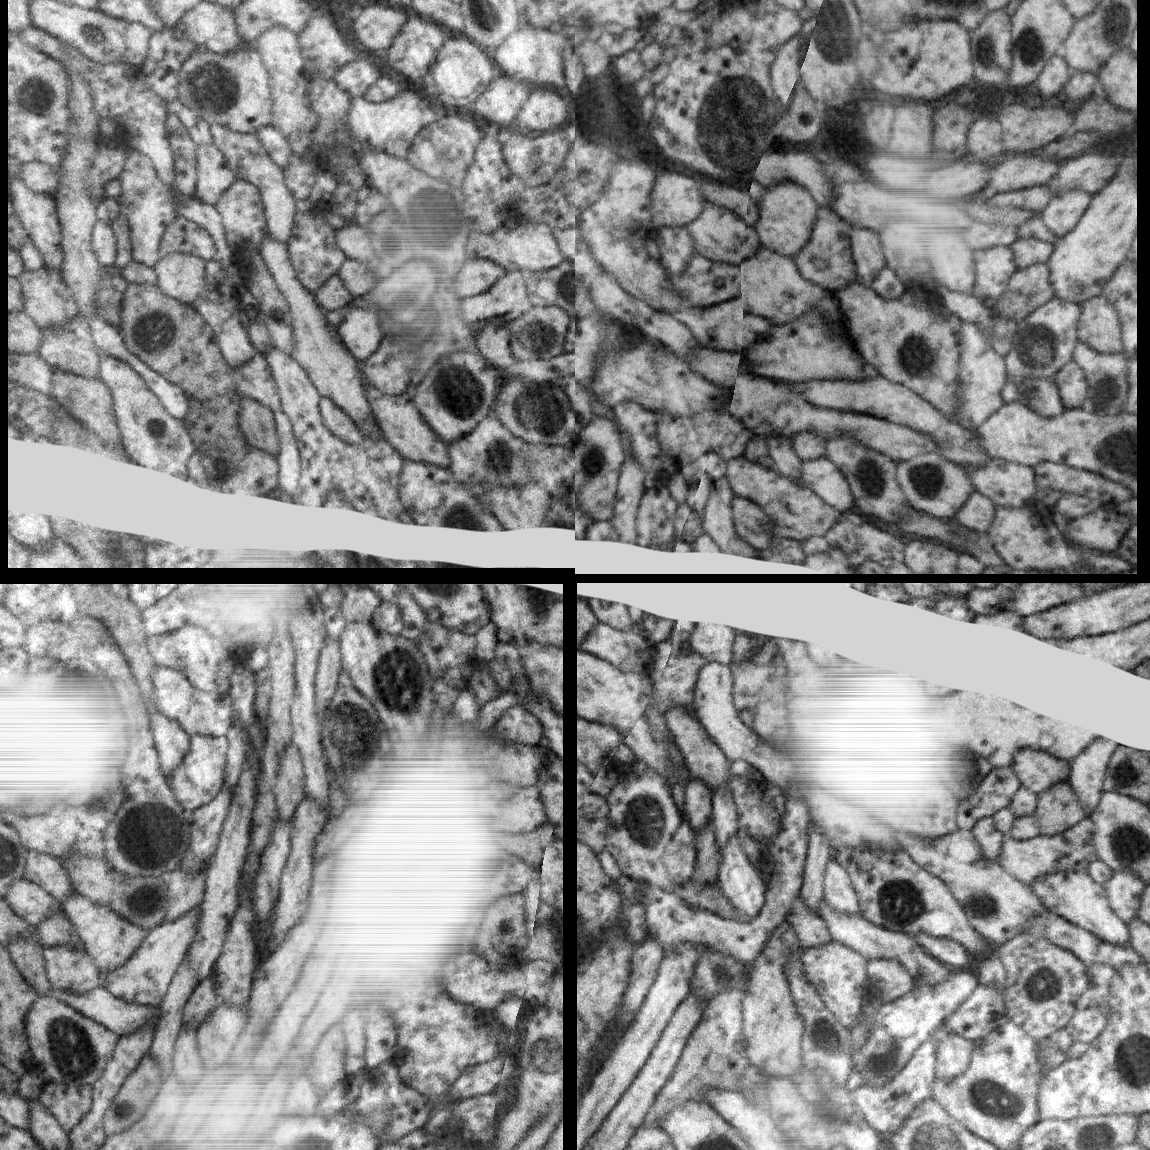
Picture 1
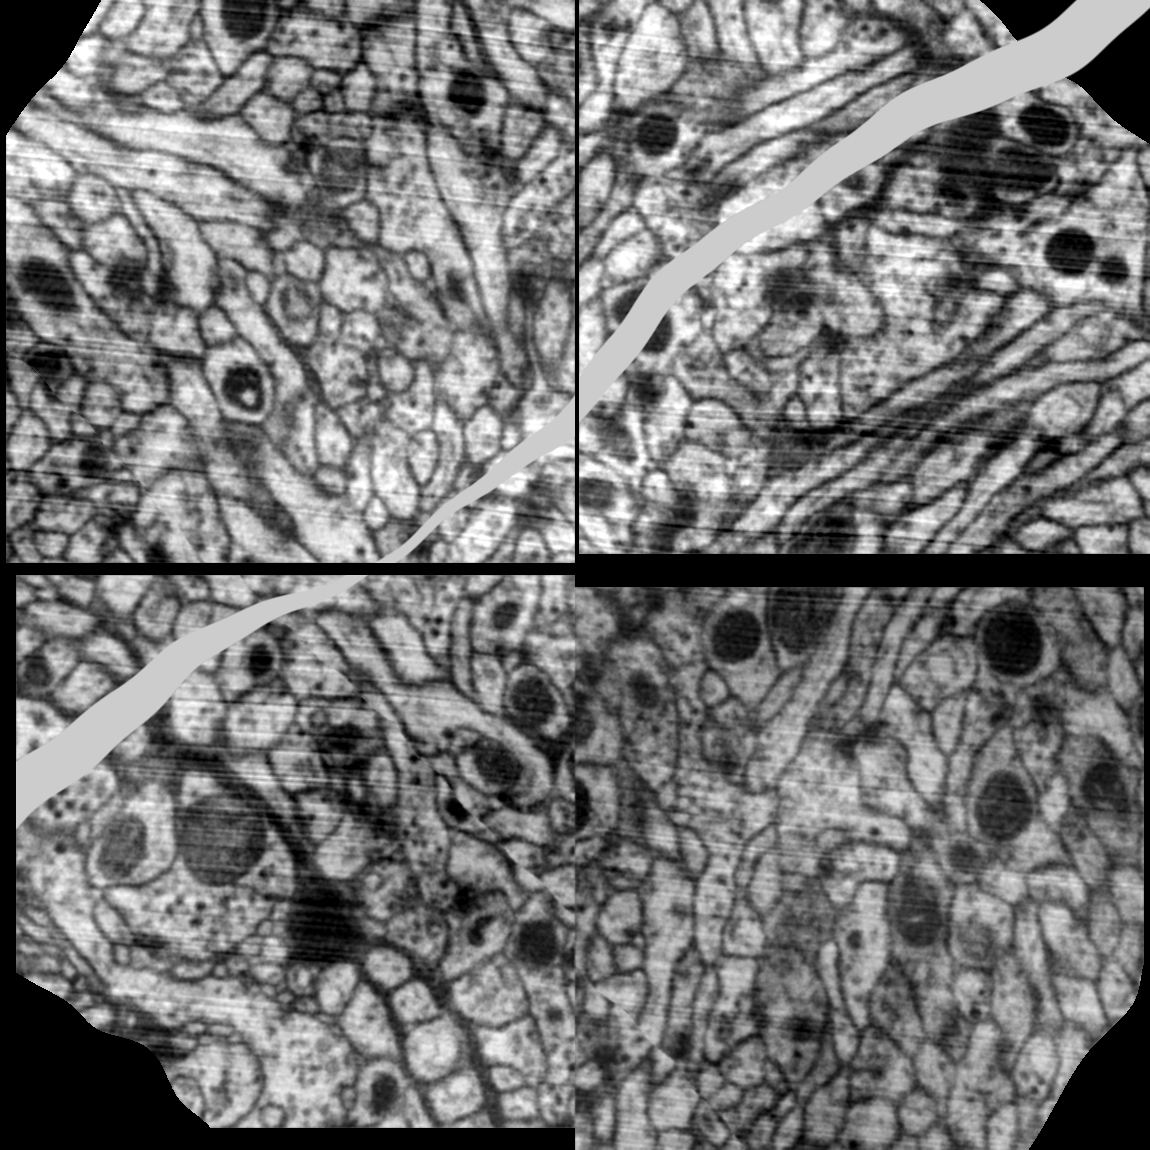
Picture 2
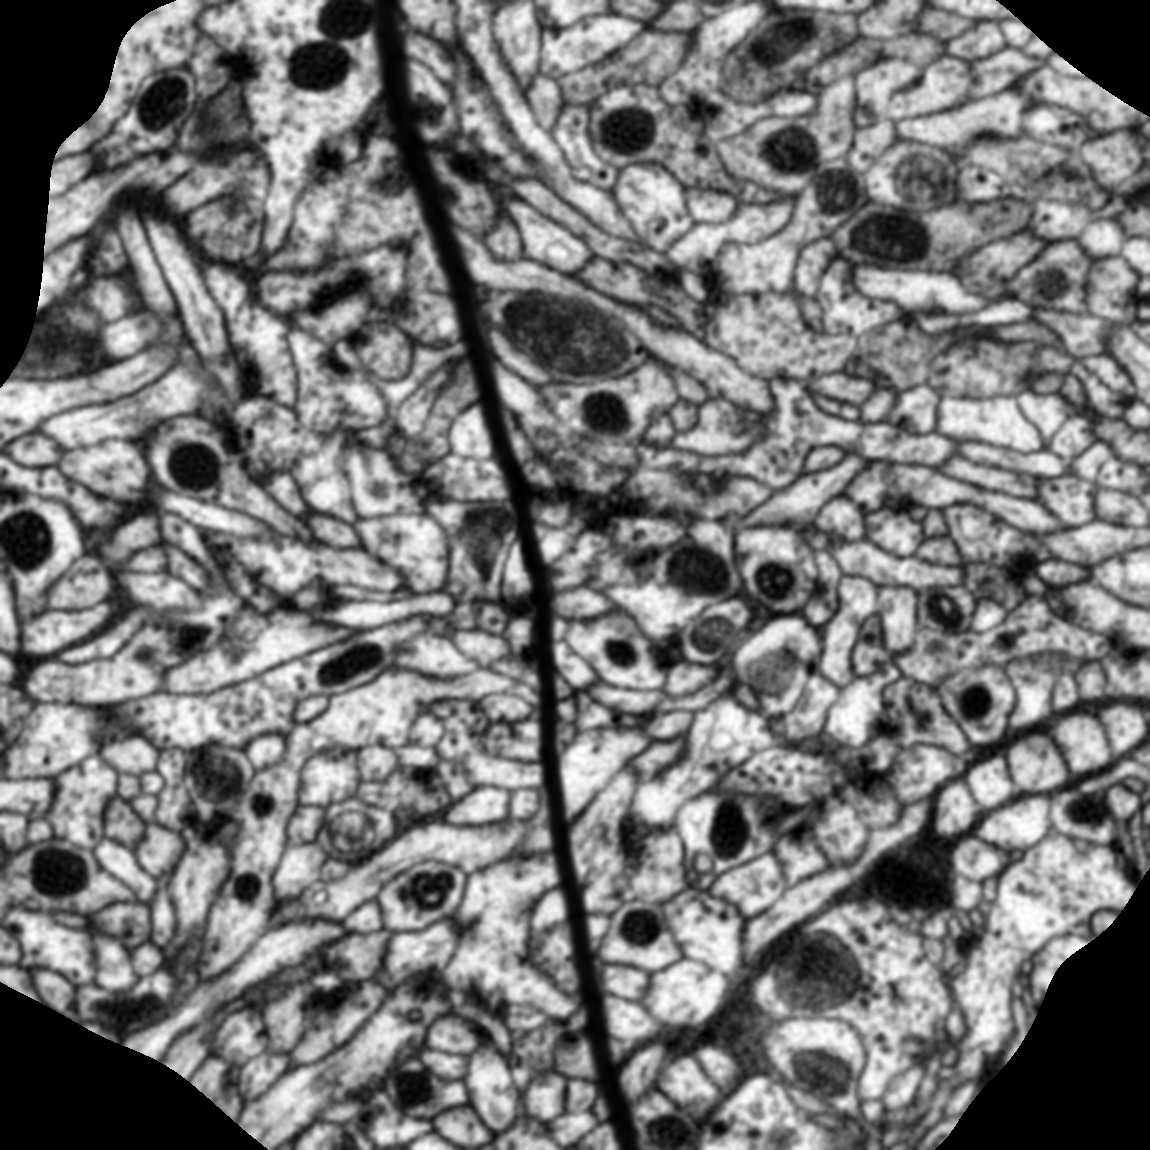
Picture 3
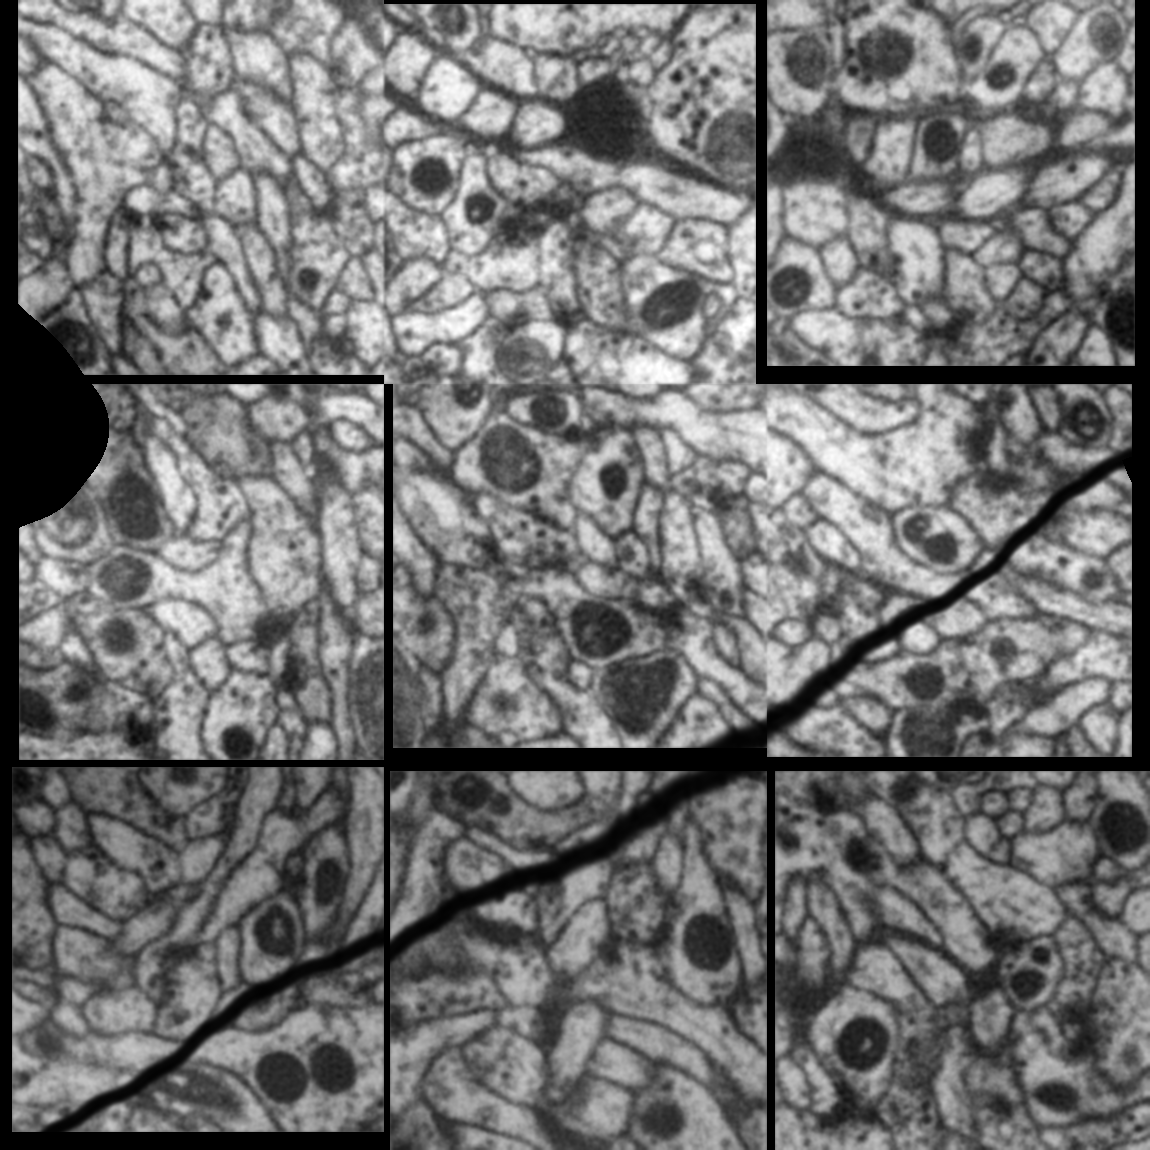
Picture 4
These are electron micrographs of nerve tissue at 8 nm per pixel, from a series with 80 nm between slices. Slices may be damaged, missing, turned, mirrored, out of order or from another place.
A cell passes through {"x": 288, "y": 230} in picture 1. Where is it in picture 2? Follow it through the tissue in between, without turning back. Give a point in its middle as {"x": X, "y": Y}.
{"x": 634, "y": 1137}

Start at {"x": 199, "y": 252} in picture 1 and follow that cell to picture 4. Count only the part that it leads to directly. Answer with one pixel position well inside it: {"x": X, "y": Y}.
{"x": 183, "y": 236}

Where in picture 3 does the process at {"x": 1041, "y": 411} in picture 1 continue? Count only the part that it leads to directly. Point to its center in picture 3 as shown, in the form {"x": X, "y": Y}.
{"x": 450, "y": 1034}

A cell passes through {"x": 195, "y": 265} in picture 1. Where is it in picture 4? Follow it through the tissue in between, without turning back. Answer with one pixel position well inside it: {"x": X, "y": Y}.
{"x": 183, "y": 274}

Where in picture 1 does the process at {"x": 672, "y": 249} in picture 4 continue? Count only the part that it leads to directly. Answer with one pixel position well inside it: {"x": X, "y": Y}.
{"x": 721, "y": 236}

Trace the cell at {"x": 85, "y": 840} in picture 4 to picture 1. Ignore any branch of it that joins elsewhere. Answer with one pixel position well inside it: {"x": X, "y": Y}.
{"x": 55, "y": 932}

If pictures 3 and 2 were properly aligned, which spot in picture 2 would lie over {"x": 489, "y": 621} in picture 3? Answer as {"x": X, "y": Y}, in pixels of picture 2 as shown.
{"x": 513, "y": 437}

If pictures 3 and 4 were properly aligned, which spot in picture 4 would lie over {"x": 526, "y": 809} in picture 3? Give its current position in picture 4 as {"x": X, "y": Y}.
{"x": 805, "y": 502}

